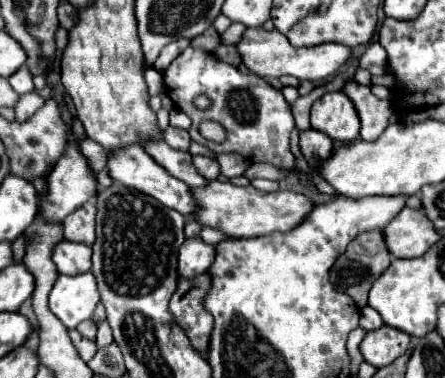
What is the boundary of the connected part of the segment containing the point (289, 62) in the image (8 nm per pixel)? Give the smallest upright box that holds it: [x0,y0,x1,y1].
[235,28,349,80]

